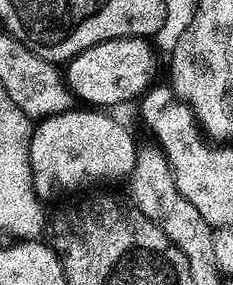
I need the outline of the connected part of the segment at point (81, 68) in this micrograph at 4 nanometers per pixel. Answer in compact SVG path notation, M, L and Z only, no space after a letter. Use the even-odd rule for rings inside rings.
M114 38L93 48L85 48L65 66L67 85L80 103L95 108L111 108L122 102L134 103L156 85L159 58L156 47L147 38Z

